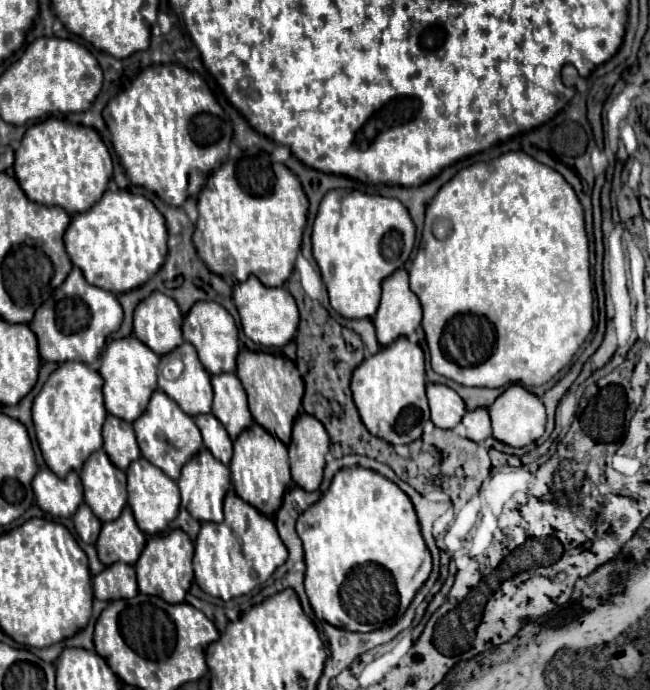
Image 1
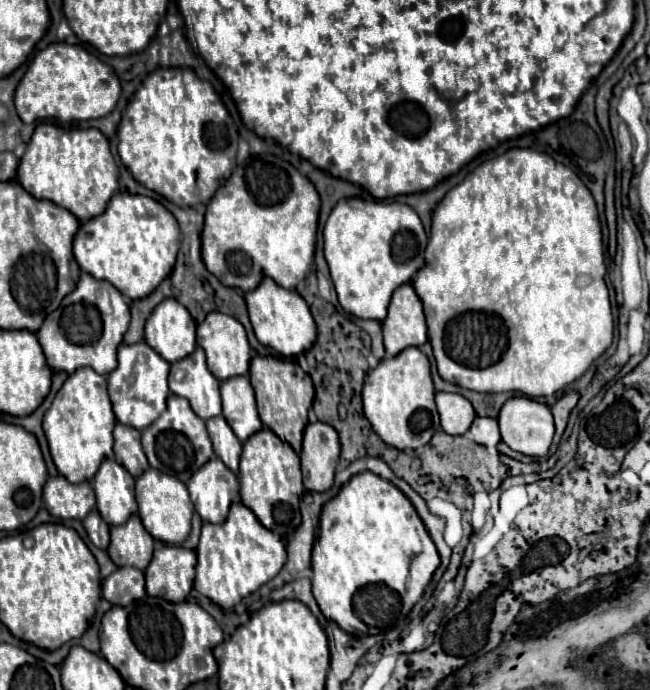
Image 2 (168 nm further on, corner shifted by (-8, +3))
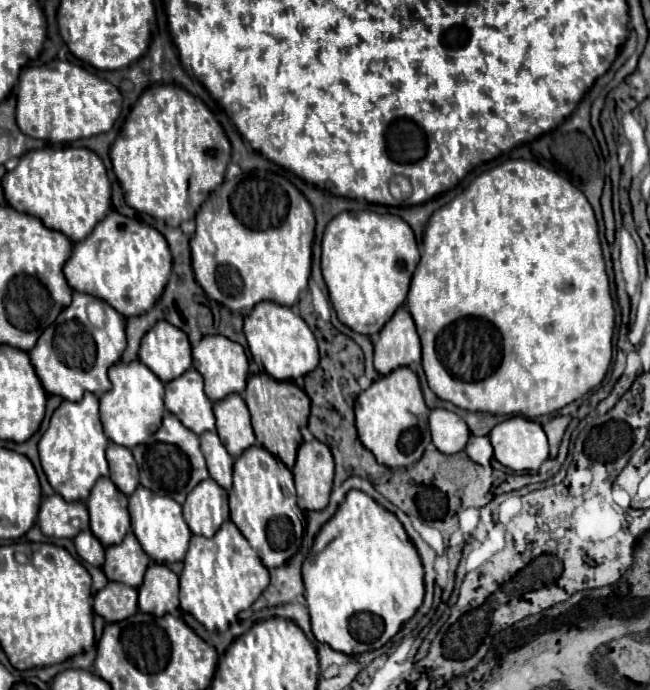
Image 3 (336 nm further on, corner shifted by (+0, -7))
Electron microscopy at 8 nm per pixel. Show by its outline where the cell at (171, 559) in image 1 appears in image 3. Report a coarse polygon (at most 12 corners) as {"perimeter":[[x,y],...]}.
{"perimeter":[[152,564],[138,606],[152,616],[178,614],[178,576]]}

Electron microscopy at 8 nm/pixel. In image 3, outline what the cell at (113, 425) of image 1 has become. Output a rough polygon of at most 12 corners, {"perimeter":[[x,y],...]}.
{"perimeter":[[112,442],[106,450],[110,480],[122,494],[138,488],[132,452]]}

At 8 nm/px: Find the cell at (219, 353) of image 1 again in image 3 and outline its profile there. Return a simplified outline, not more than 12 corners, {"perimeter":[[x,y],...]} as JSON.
{"perimeter":[[204,336],[192,350],[212,402],[246,388],[248,358],[238,342]]}

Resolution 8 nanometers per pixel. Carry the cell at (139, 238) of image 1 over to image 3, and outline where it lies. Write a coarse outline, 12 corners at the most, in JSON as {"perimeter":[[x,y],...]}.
{"perimeter":[[112,210],[64,266],[72,290],[124,318],[162,296],[172,254]]}

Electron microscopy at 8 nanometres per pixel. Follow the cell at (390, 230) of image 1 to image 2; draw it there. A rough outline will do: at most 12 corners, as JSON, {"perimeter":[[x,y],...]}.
{"perimeter":[[340,200],[324,256],[340,306],[382,322],[427,242],[406,204]]}

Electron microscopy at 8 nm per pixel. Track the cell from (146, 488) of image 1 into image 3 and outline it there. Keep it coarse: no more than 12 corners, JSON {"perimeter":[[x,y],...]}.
{"perimeter":[[142,486],[132,532],[160,562],[180,562],[192,532],[182,506]]}

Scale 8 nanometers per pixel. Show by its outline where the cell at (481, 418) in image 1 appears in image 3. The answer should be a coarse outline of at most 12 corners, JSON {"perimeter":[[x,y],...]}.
{"perimeter":[[470,436],[464,450],[476,464],[490,466],[492,444]]}

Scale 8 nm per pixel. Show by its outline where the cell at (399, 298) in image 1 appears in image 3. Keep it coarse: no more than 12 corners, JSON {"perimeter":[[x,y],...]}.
{"perimeter":[[402,306],[378,334],[374,368],[386,376],[420,362],[420,338]]}

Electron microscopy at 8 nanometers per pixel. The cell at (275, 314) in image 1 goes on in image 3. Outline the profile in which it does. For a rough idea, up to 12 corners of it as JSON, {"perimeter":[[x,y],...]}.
{"perimeter":[[288,306],[244,320],[254,362],[278,382],[316,368],[318,344]]}

